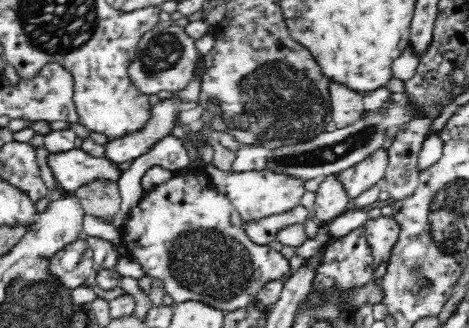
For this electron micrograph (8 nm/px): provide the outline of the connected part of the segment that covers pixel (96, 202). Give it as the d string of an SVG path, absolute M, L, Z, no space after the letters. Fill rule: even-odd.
M97 177L84 182L72 193L85 214L93 214L112 221L121 210L121 194L117 181L107 177Z

